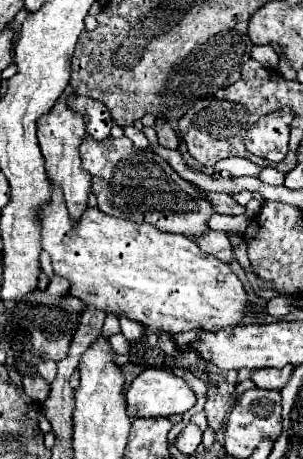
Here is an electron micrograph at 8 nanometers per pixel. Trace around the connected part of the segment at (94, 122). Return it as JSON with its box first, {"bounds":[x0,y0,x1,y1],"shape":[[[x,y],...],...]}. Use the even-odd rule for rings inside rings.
{"bounds":[67,96,113,140],"shape":[[[71,96],[67,100],[67,104],[71,106],[71,110],[77,110],[83,114],[89,136],[93,136],[97,140],[105,140],[109,136],[113,120],[103,102],[91,100],[87,96]]]}

